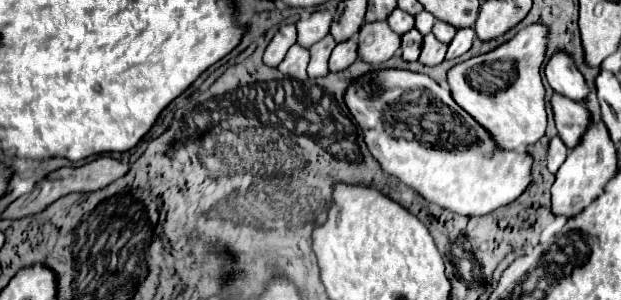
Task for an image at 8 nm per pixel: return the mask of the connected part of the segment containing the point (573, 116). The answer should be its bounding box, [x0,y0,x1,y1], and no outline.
[551,94,589,148]

